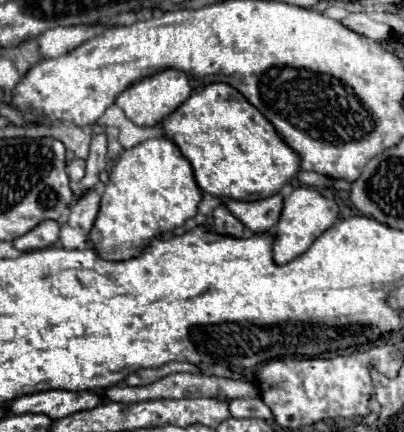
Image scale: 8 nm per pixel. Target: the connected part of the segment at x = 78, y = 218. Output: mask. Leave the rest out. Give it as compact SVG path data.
M96 191L86 193L82 199L78 199L74 205L70 205L70 217L68 217L68 225L80 229L84 235L90 233L94 219L98 215L98 207L100 207L100 195Z

